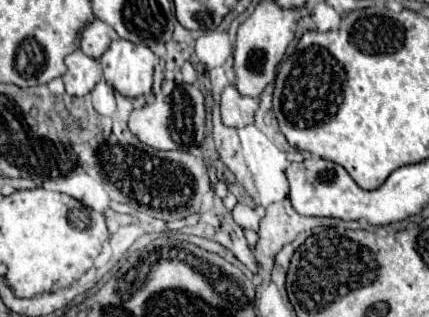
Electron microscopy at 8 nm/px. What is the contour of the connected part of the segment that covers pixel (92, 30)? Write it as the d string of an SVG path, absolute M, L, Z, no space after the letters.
M94 19L82 31L82 47L80 49L92 59L100 59L100 55L104 55L104 51L110 47L110 43L114 39L118 39L116 31L110 25L106 25L104 21Z

